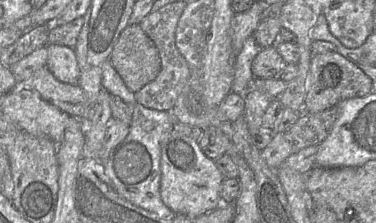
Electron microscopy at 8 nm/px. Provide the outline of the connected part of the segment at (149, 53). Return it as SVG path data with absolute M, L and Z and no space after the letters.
M129 24L122 31L109 60L134 93L154 81L161 71L158 48L139 24Z

